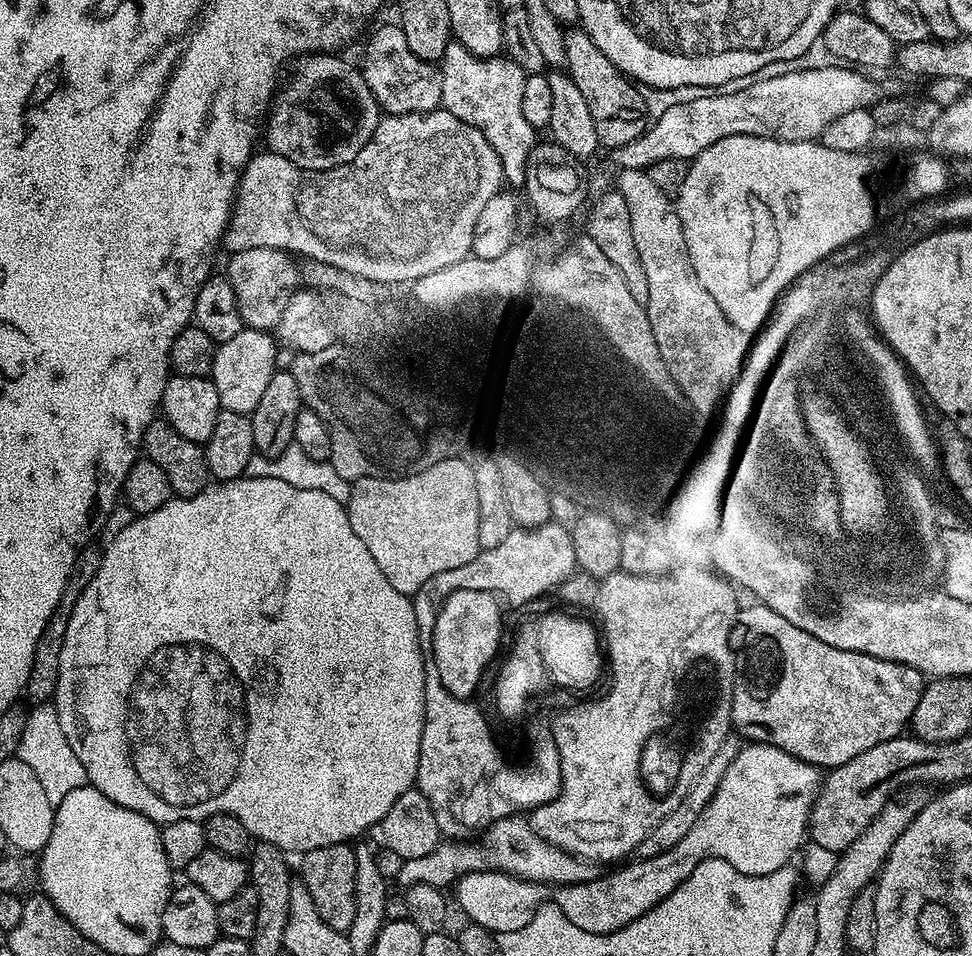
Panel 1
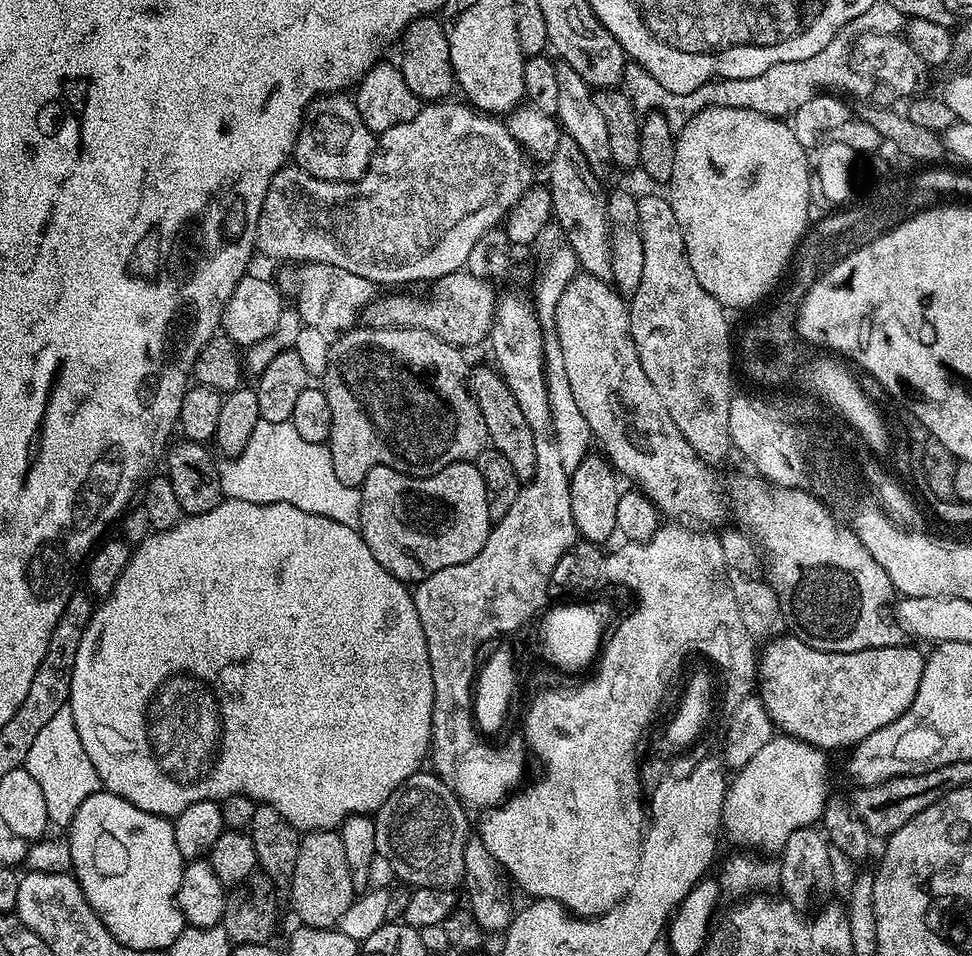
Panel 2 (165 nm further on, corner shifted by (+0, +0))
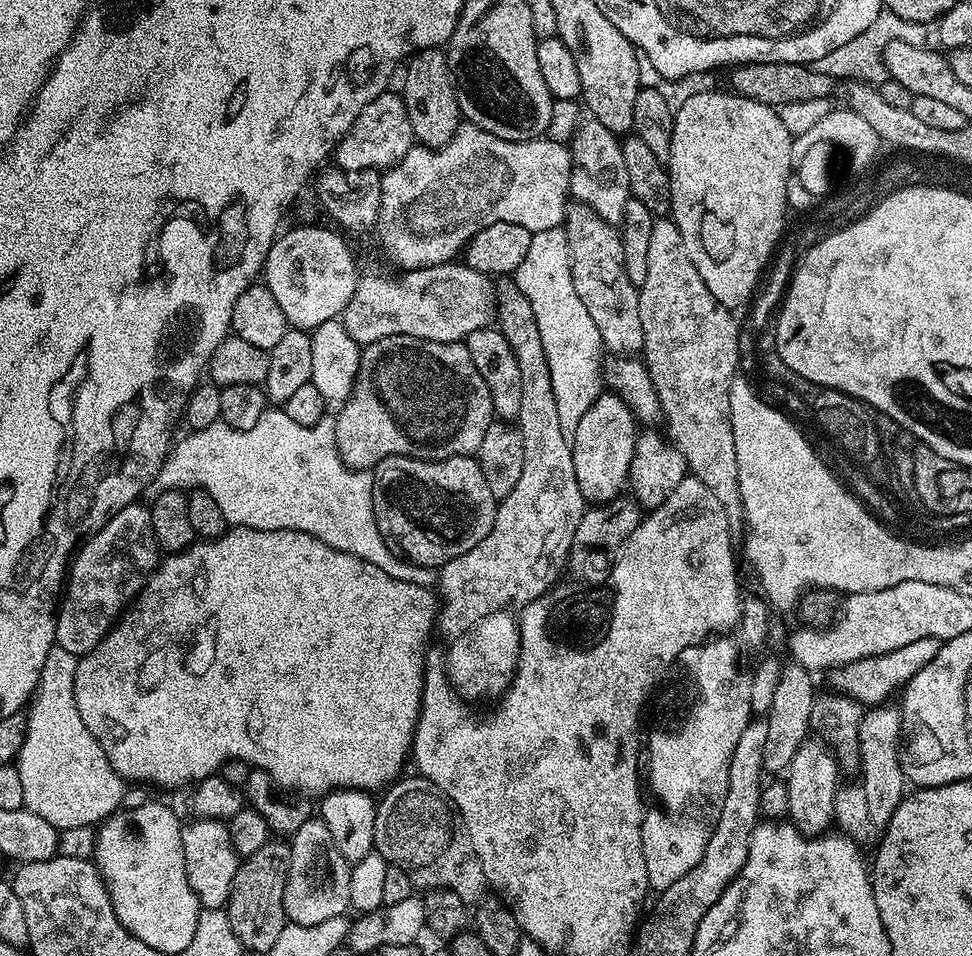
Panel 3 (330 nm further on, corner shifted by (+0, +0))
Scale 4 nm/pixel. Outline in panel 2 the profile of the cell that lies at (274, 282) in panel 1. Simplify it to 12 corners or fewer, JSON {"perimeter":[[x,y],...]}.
{"perimeter":[[299,265],[298,315],[343,334],[377,285],[342,266]]}

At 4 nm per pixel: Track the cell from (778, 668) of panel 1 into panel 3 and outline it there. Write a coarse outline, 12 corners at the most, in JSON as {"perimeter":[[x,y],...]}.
{"perimeter":[[918,638],[898,650],[827,673],[837,693],[863,706],[930,666],[942,641]]}

